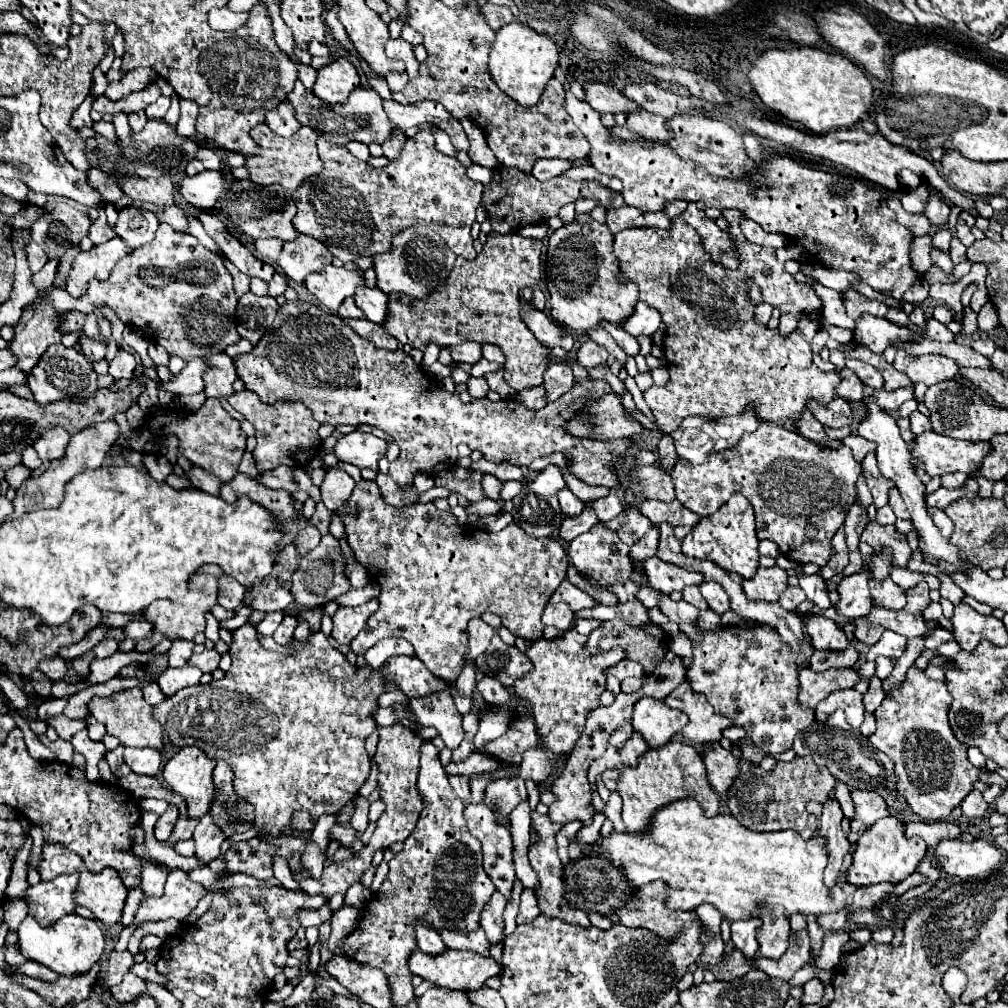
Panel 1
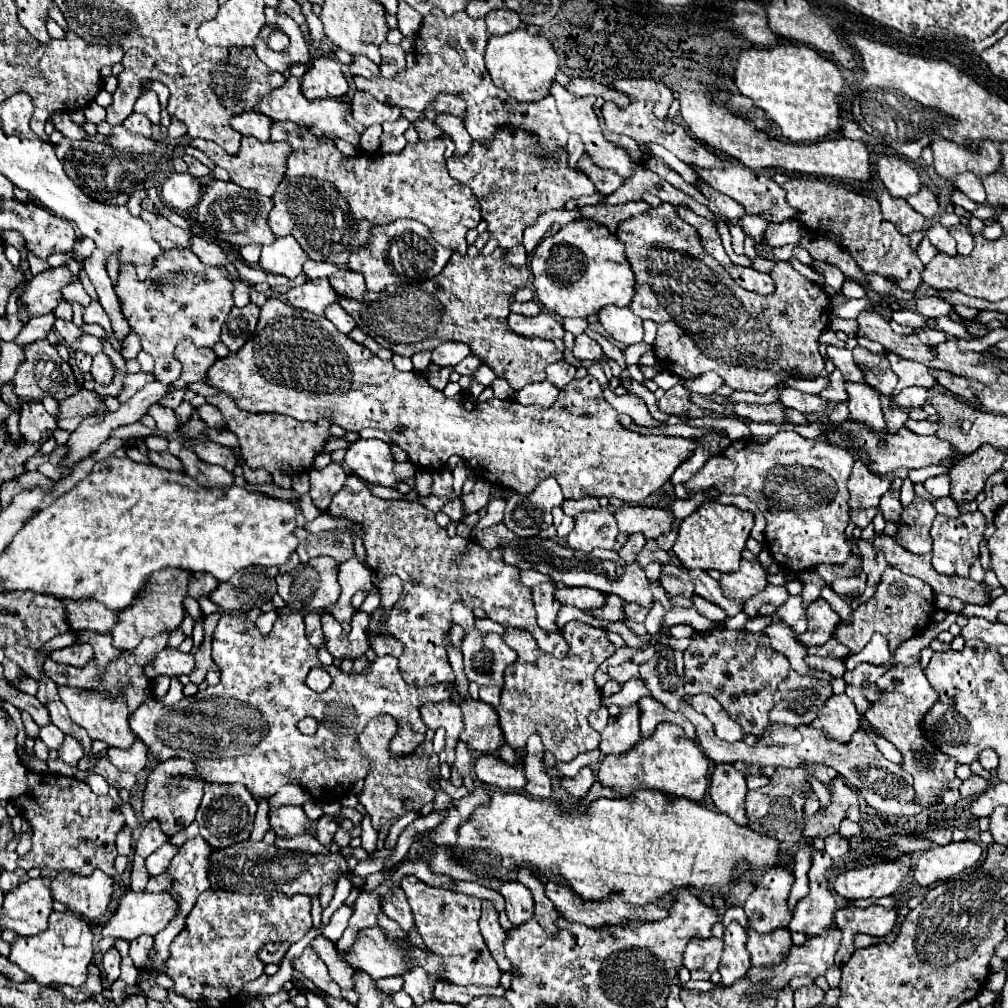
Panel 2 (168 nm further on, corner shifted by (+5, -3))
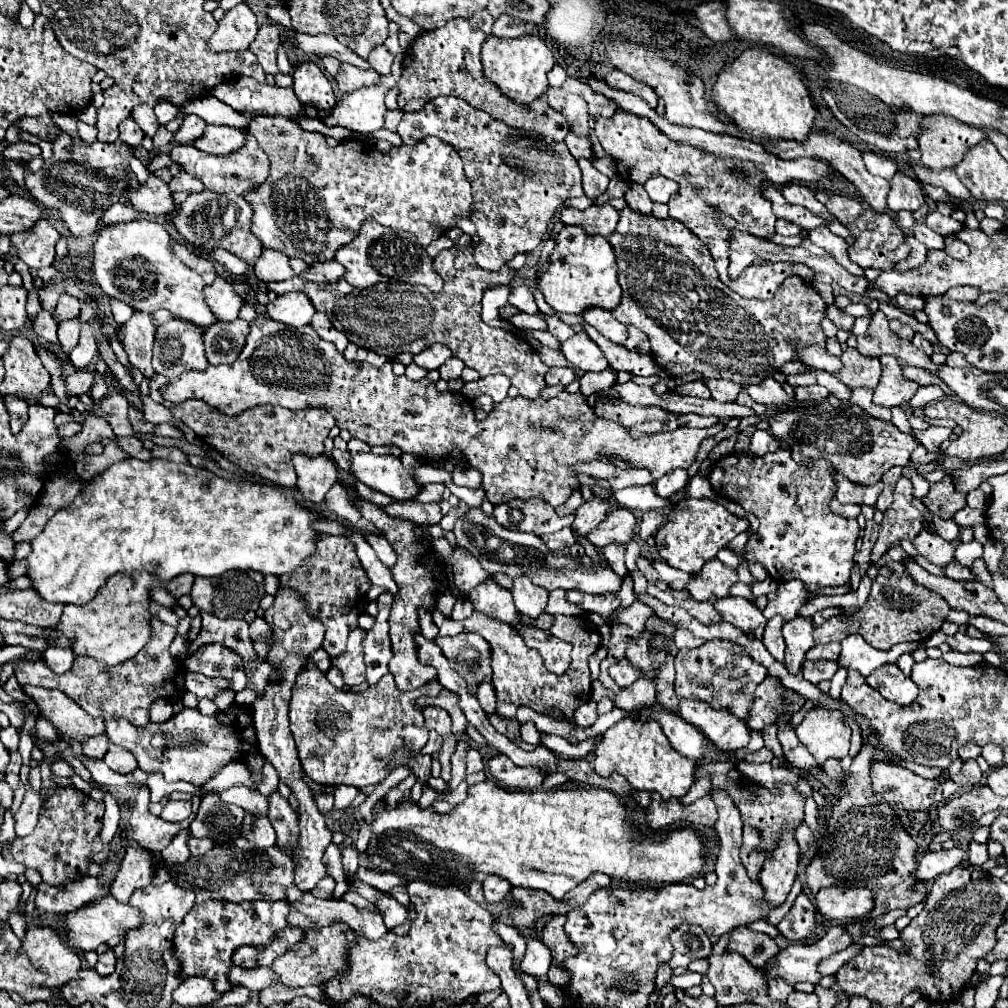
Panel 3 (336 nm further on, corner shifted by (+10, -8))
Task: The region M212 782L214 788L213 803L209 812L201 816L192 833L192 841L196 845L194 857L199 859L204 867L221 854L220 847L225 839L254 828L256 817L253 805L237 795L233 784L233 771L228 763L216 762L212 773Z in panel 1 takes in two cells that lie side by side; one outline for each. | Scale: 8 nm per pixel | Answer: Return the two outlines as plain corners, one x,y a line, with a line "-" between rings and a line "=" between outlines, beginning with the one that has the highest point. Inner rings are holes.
216,762
212,773
213,803
209,809
212,821
225,837
244,833
254,828
255,808
237,795
233,784
233,771
228,763
=
212,814
201,816
192,833
192,841
196,845
194,857
200,860
202,866
206,867
213,859
221,853
221,845
227,839
213,821

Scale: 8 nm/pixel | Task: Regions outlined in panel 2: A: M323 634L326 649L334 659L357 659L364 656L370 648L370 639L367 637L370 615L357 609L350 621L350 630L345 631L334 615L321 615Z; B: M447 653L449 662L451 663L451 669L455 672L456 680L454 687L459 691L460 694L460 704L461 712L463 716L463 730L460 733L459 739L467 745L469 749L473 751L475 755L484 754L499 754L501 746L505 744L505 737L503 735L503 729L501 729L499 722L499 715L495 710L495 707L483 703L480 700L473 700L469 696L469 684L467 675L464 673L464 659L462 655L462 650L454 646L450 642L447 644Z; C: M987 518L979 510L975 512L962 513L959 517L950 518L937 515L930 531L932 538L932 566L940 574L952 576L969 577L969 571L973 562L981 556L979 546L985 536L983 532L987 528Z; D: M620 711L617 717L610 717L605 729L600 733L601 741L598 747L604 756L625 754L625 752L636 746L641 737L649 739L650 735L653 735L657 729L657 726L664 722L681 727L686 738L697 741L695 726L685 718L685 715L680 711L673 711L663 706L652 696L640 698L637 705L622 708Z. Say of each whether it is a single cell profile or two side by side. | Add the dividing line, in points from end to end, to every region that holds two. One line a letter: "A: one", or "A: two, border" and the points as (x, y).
A: one
B: one
C: one
D: two, border (637, 704), (639, 731), (642, 736)

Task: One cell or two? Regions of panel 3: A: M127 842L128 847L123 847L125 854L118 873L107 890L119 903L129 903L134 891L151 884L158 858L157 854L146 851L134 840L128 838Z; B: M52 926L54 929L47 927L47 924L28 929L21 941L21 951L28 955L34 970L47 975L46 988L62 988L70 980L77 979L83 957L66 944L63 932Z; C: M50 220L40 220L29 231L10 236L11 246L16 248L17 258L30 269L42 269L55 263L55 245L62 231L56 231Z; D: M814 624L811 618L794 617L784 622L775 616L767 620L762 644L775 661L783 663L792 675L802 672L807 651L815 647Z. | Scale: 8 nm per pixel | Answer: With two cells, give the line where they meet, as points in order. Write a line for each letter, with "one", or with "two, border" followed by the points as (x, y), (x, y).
A: one
B: one
C: one
D: two, border (785, 622), (781, 627), (781, 637), (785, 643), (783, 663)

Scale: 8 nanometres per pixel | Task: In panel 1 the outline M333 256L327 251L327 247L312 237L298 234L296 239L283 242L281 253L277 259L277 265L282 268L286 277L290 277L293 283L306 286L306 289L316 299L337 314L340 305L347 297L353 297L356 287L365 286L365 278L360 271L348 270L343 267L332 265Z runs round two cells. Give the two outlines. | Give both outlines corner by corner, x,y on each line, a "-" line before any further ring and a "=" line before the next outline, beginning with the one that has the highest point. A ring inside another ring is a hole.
298,234
296,239
283,242
277,265
293,283
301,284
304,283
307,275
331,265
332,260
332,254
329,254
323,243
312,237
=
327,265
316,273
307,275
303,285
316,299
337,314
340,305
347,297
353,297
356,287
365,286
365,278
360,271

